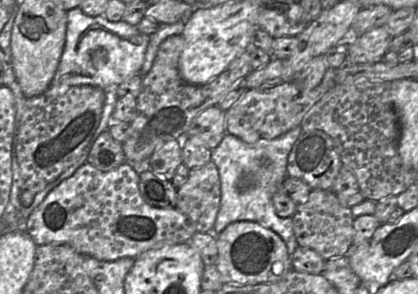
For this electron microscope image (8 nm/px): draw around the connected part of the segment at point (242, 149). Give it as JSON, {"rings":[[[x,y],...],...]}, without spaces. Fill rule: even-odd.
{"rings":[[[297,126],[275,139],[262,139],[255,143],[246,143],[238,137],[225,133],[222,141],[211,150],[212,161],[218,167],[221,180],[221,205],[212,232],[219,235],[229,224],[236,221],[257,222],[278,234],[287,246],[290,256],[298,247],[293,218],[281,218],[276,214],[272,198],[287,177],[287,160],[289,153],[302,133]],[[240,176],[251,176],[251,188],[239,188]]]}

